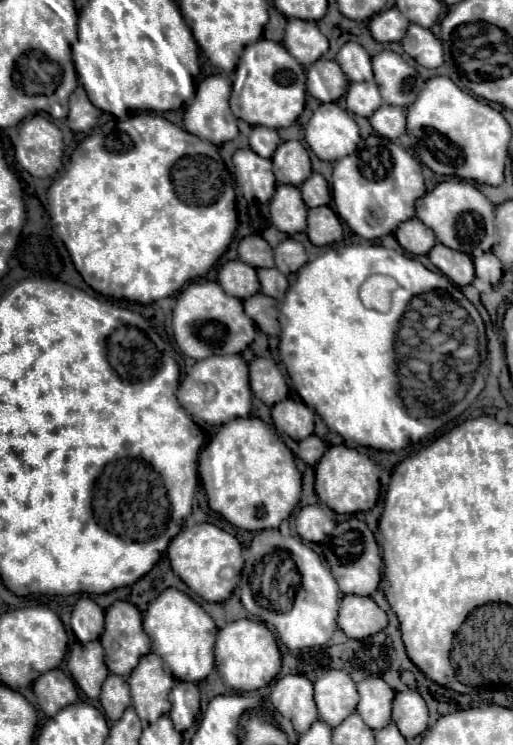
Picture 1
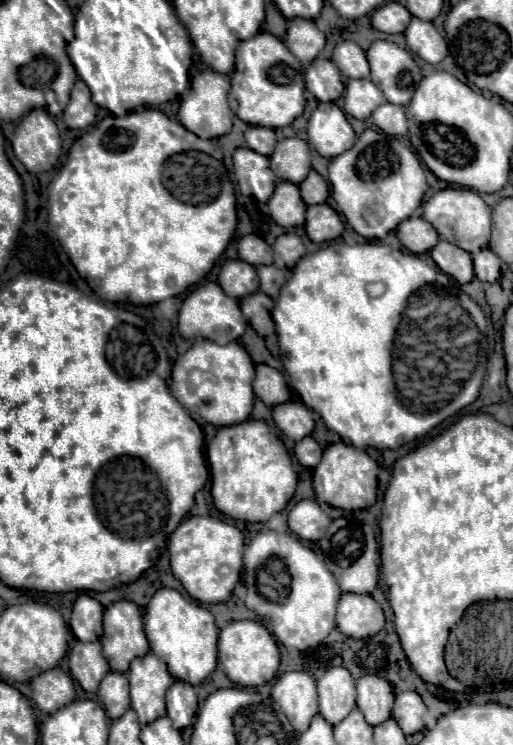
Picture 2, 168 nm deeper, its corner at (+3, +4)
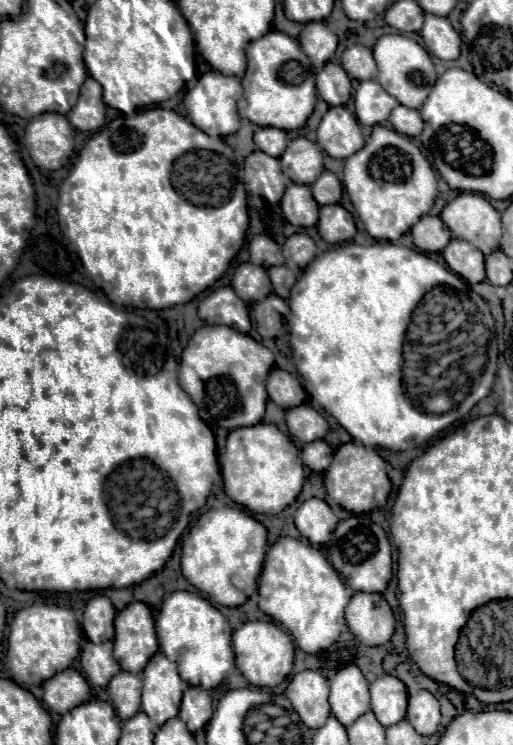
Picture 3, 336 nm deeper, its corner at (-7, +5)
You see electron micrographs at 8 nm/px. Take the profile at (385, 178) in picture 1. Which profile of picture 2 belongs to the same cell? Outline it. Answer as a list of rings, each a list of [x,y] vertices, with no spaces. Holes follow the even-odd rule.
[[[368,128],[350,150],[332,158],[327,180],[331,196],[334,196],[348,224],[360,236],[376,240],[386,238],[402,220],[410,218],[420,208],[422,196],[428,188],[418,156],[396,138],[372,128]]]

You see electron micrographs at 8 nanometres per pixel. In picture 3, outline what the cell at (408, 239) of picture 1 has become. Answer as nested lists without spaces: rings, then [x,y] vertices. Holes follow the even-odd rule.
[[[424,215],[412,227],[412,239],[418,249],[422,249],[426,253],[438,253],[450,243],[452,233],[448,231],[448,227],[444,225],[444,221],[440,217]]]

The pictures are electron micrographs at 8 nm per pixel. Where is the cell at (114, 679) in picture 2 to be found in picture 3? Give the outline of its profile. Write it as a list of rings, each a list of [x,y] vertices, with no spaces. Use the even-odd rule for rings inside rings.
[[[120,671],[112,677],[108,683],[108,695],[112,705],[116,707],[116,713],[122,721],[130,719],[140,711],[140,691],[142,691],[142,679],[140,675]]]

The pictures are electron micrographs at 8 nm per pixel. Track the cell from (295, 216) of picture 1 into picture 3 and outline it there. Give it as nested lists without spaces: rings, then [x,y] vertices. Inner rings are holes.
[[[292,183],[284,197],[282,197],[282,213],[284,217],[298,227],[312,227],[318,223],[318,209],[320,205],[312,199],[310,187],[308,185],[298,185]]]

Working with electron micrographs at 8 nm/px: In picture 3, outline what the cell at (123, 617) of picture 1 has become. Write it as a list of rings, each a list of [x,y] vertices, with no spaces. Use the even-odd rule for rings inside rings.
[[[134,601],[114,619],[114,659],[122,671],[140,673],[148,659],[158,651],[158,639],[154,631],[154,619],[146,603]]]

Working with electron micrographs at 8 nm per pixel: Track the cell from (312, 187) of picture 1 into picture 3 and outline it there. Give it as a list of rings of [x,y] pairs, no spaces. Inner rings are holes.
[[[324,171],[316,179],[316,183],[310,185],[310,189],[312,189],[312,195],[318,201],[318,205],[332,205],[332,203],[338,203],[342,197],[342,183],[330,171]]]

